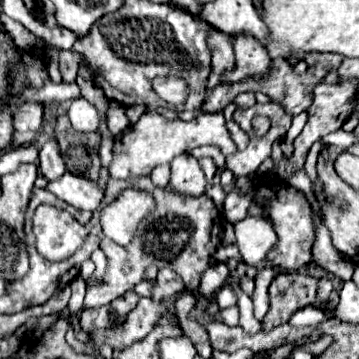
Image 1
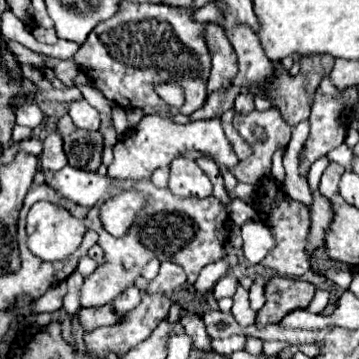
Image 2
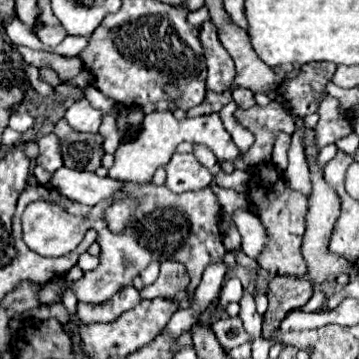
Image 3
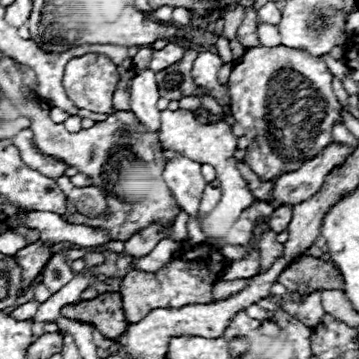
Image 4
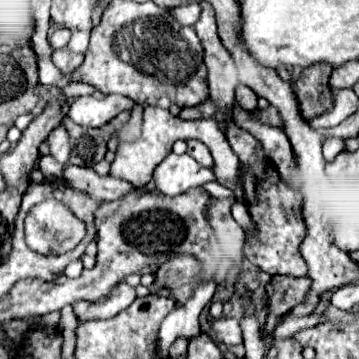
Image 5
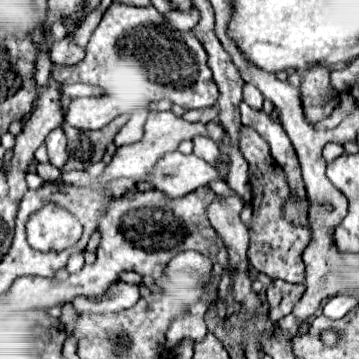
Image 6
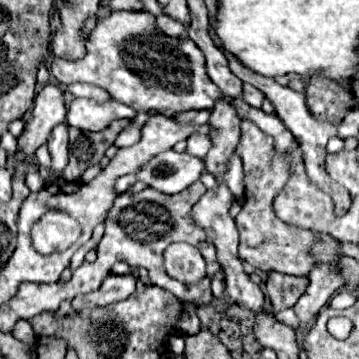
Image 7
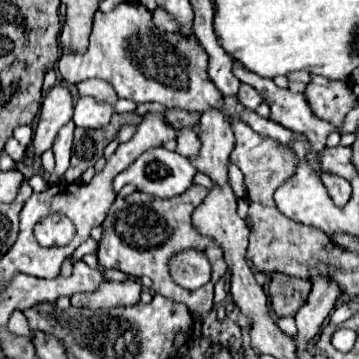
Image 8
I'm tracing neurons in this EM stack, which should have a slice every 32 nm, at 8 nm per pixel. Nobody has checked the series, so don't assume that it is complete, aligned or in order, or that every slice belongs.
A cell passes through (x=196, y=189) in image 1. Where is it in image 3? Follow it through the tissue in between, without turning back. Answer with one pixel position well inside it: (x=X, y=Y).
(x=184, y=172)

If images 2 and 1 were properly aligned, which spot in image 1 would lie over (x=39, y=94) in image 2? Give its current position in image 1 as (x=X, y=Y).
(x=38, y=90)

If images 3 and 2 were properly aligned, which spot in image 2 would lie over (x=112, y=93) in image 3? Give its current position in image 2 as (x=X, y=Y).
(x=108, y=94)

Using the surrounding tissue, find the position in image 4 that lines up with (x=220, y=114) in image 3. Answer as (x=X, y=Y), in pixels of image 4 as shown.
(x=255, y=201)

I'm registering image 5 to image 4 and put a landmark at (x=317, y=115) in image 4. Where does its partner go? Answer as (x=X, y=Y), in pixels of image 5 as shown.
(x=163, y=27)

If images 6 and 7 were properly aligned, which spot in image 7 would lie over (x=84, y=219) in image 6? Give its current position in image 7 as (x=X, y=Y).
(x=86, y=217)

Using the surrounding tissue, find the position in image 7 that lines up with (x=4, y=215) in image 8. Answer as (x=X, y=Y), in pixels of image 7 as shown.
(x=2, y=219)

